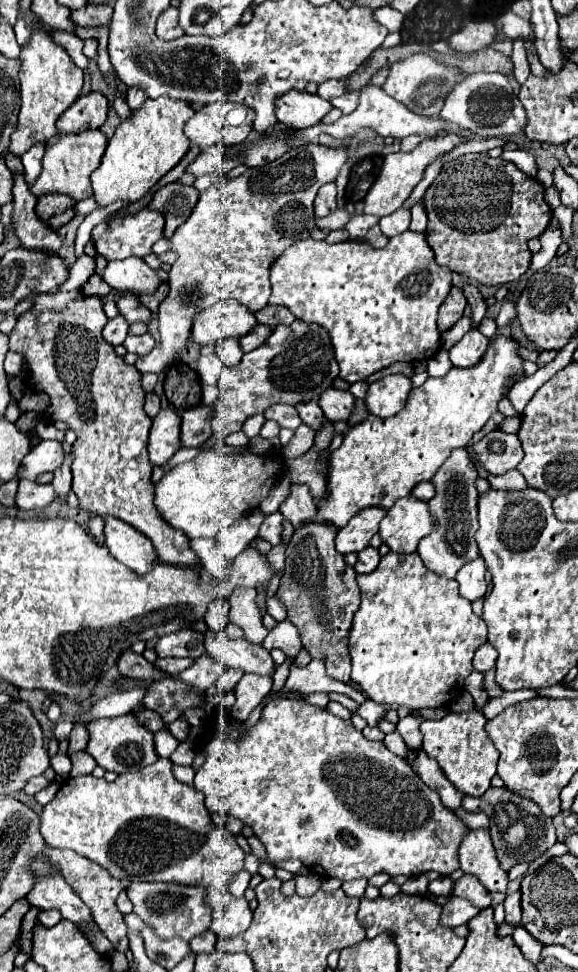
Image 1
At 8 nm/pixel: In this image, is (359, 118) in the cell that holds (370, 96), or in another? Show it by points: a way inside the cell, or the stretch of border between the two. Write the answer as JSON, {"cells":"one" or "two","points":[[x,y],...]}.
{"cells":"one","points":[[365,105]]}

